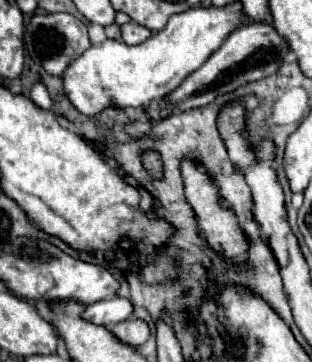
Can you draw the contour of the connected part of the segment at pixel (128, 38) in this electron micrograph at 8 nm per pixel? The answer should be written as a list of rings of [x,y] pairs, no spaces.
[[[127,22],[121,26],[121,38],[125,44],[141,44],[149,36],[151,36],[151,32],[137,22]]]

